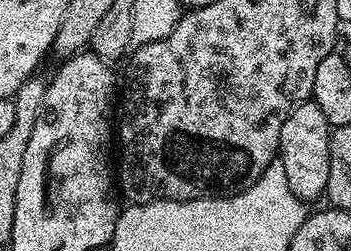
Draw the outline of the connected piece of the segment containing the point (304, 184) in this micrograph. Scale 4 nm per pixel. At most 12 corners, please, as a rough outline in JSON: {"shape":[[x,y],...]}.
{"shape":[[299,104],[281,126],[277,162],[299,200],[329,182],[321,106]]}

